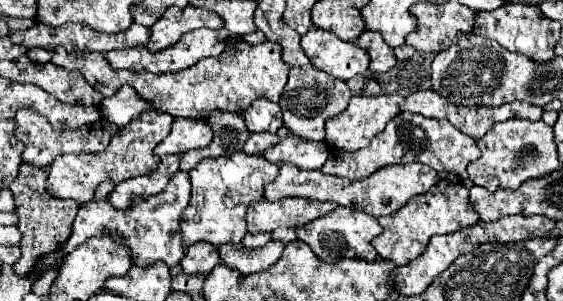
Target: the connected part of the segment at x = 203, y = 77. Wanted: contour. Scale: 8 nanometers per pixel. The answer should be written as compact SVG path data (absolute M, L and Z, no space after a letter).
M236 42L230 48L226 48L220 56L204 58L196 62L194 66L172 72L172 74L152 74L152 72L134 72L134 70L112 70L104 54L90 52L90 56L74 58L66 54L64 48L54 50L52 64L62 66L66 70L80 70L84 78L102 94L102 96L114 96L124 84L130 84L136 92L140 92L142 98L150 100L158 110L172 114L174 118L204 118L210 110L230 110L230 112L244 112L256 98L264 96L272 102L278 102L286 80L290 66L282 60L282 50L274 42L262 42L258 46L250 46L246 42Z

